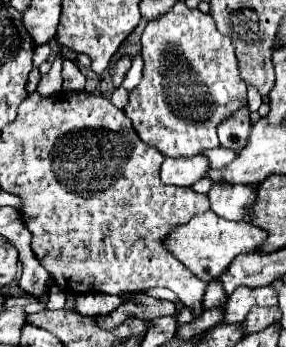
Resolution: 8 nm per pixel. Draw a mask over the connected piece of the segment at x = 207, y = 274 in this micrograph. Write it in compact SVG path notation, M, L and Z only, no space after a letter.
M206 211L198 217L192 217L186 225L174 229L174 233L170 233L170 239L166 239L166 245L170 251L174 251L174 257L178 257L198 279L208 283L220 277L230 267L234 257L258 251L266 237L266 231L252 221L226 221L212 211Z

